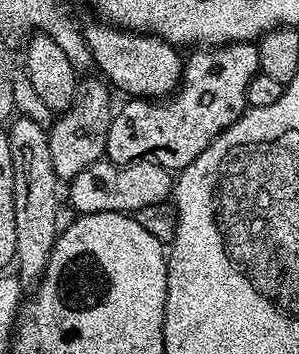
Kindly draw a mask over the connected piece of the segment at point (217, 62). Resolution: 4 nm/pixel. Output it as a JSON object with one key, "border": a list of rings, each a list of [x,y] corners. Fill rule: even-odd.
{"border":[[[232,42],[229,46],[212,46],[198,48],[193,51],[191,58],[185,59],[182,67],[182,80],[178,89],[165,100],[151,100],[148,98],[130,98],[122,107],[117,107],[116,113],[111,117],[108,128],[108,144],[106,145],[106,158],[115,162],[117,166],[132,164],[133,162],[155,162],[157,166],[171,172],[181,172],[185,166],[192,164],[212,140],[220,132],[224,132],[241,114],[246,113],[246,97],[254,77],[260,72],[260,56],[258,47],[254,42]]]}

